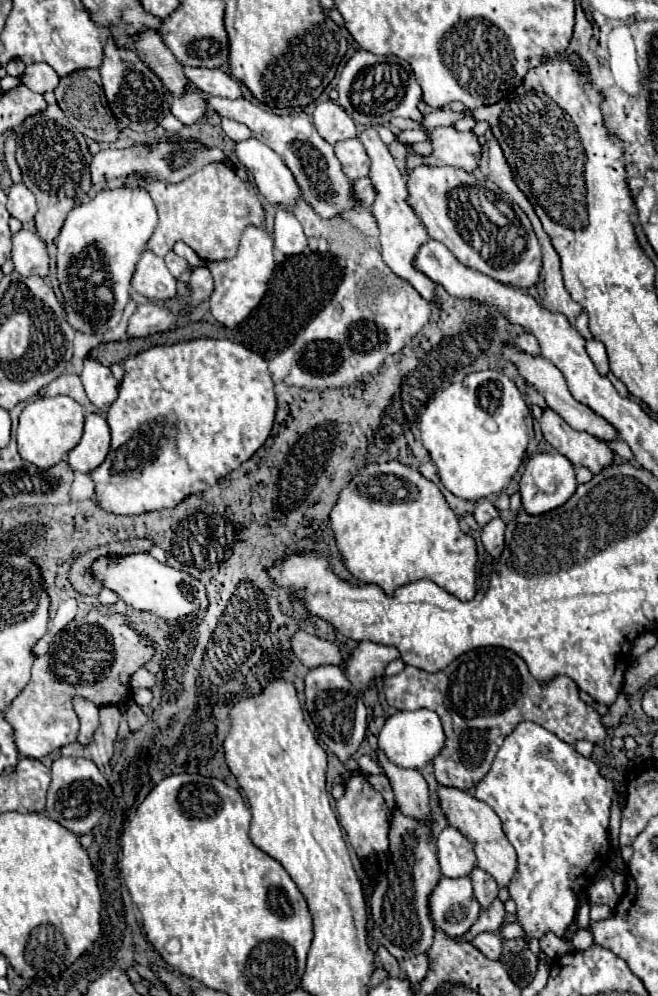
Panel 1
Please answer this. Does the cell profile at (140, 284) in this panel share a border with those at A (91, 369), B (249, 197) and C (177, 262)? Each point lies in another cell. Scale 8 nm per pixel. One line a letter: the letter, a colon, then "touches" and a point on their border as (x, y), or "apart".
A: apart
B: touches (155, 252)
C: touches (169, 269)

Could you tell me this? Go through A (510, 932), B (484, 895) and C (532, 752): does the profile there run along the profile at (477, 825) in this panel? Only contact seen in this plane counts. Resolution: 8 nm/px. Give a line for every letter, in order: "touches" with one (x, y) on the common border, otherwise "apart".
A: apart
B: touches (489, 874)
C: touches (503, 832)

